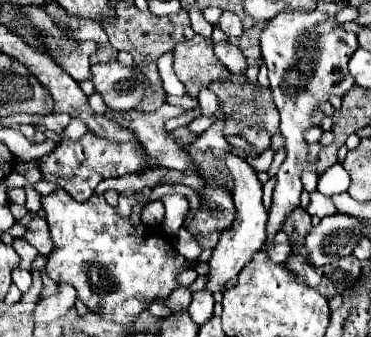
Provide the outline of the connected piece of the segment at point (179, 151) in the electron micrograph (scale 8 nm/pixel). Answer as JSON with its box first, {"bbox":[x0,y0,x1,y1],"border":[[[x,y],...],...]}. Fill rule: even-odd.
{"bbox":[114,104,192,170],"border":[[[162,104],[160,110],[156,112],[116,112],[114,118],[120,122],[124,128],[132,130],[136,138],[142,142],[146,152],[160,162],[164,168],[176,168],[176,170],[188,170],[192,166],[192,158],[184,148],[180,147],[169,136],[165,129],[165,122],[174,117],[184,114],[184,110]],[[169,138],[169,139],[168,139]]]}

